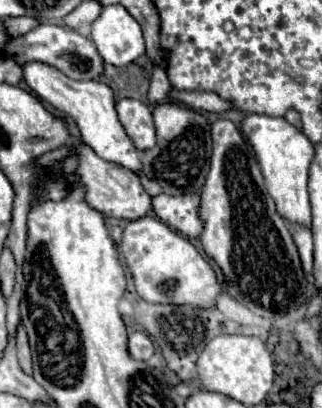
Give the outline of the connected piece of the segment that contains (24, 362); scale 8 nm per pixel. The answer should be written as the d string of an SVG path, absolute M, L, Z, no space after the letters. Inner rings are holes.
M19 325L17 329L17 357L19 357L19 365L23 373L31 375L31 349L29 349L29 341L27 341L27 333L23 325Z

